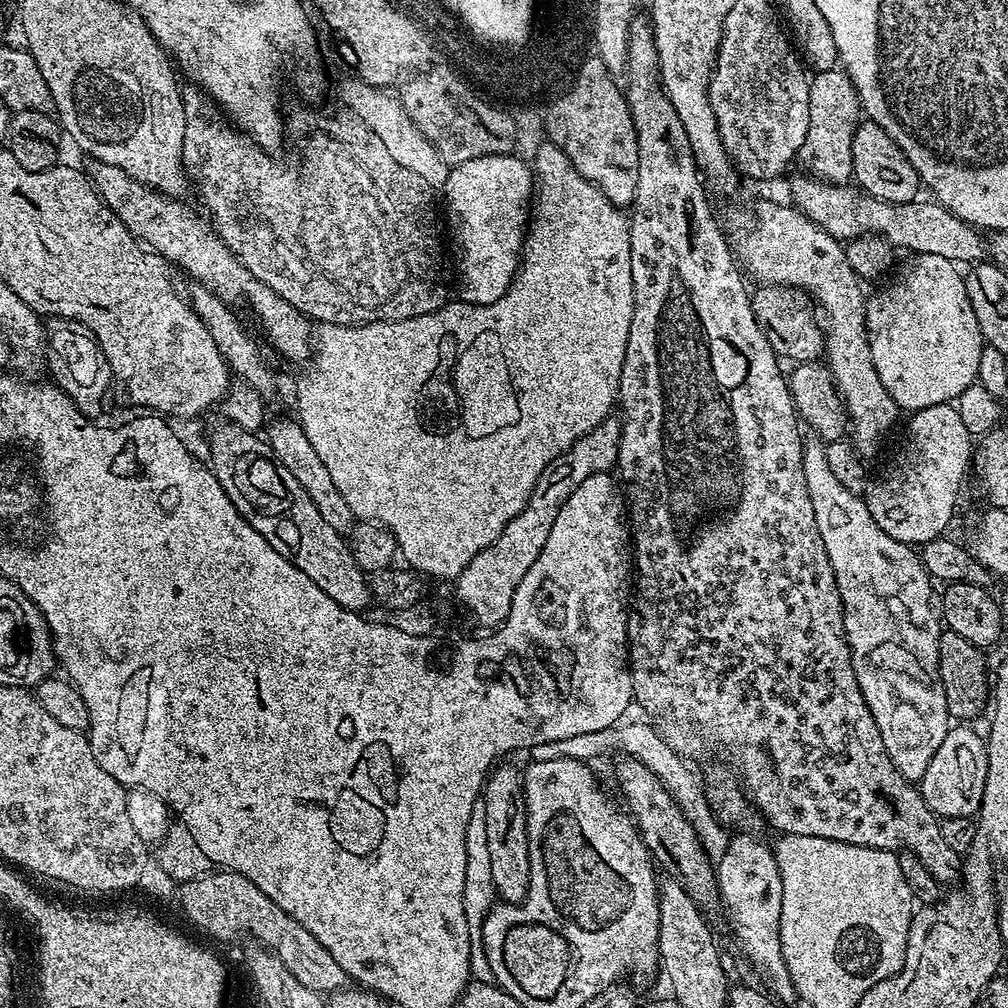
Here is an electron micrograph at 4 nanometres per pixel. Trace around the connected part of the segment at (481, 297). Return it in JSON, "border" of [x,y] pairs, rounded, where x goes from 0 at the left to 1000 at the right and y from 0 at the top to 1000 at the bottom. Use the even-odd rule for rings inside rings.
{"border":[[[512,153],[503,155],[479,155],[478,157],[457,158],[456,162],[445,166],[444,176],[438,184],[438,202],[444,205],[444,218],[442,214],[442,226],[448,229],[448,238],[456,245],[456,294],[455,297],[462,302],[485,302],[494,300],[504,291],[508,284],[508,277],[512,275],[512,267],[515,266],[518,257],[518,243],[526,221],[526,207],[530,201],[530,171],[512,156]]]}

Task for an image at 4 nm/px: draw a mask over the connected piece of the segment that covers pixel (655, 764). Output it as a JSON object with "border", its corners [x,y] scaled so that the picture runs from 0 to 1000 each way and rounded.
{"border":[[[616,716],[601,724],[597,724],[593,727],[593,730],[595,734],[600,734],[605,741],[616,742],[619,748],[627,752],[638,751],[640,749],[638,746],[651,746],[648,748],[647,754],[645,753],[647,767],[660,778],[667,790],[670,791],[673,800],[688,819],[694,836],[697,837],[702,848],[707,851],[713,850],[716,844],[716,833],[714,837],[714,821],[716,822],[716,817],[710,807],[706,805],[703,787],[700,782],[698,786],[693,772],[682,762],[684,759],[660,738],[659,733],[655,731],[655,727],[651,725],[650,721],[646,717],[622,718],[622,716]]]}

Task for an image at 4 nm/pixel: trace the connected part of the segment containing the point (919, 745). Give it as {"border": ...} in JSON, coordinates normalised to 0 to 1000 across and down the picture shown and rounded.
{"border":[[[804,435],[798,437],[798,449],[796,450],[796,470],[800,474],[800,486],[804,490],[804,502],[808,502],[808,518],[812,518],[812,530],[815,530],[815,542],[819,542],[819,554],[823,554],[823,562],[827,565],[827,573],[831,581],[831,589],[835,593],[835,609],[837,610],[837,636],[841,638],[841,644],[845,650],[847,661],[847,673],[851,673],[851,681],[855,685],[855,692],[859,694],[859,700],[863,708],[867,710],[867,716],[871,720],[871,728],[875,730],[875,740],[879,740],[879,748],[883,748],[883,756],[901,774],[912,776],[915,768],[919,768],[919,760],[923,760],[923,752],[927,752],[927,744],[935,740],[935,732],[938,732],[942,721],[942,711],[938,700],[938,688],[933,672],[933,628],[935,615],[931,610],[931,603],[925,600],[925,581],[927,575],[922,571],[910,545],[904,540],[896,540],[888,534],[883,534],[867,518],[867,513],[860,505],[860,498],[850,489],[839,486],[835,478],[831,478],[823,467],[823,461],[819,458],[819,446],[813,436]]]}

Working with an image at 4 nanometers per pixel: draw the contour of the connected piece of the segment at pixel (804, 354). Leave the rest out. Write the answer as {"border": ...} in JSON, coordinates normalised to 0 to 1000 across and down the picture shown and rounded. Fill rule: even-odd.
{"border":[[[759,282],[745,291],[746,307],[752,323],[760,331],[771,354],[790,361],[804,361],[818,352],[817,326],[812,316],[812,307],[805,294],[795,286],[775,282]]]}

